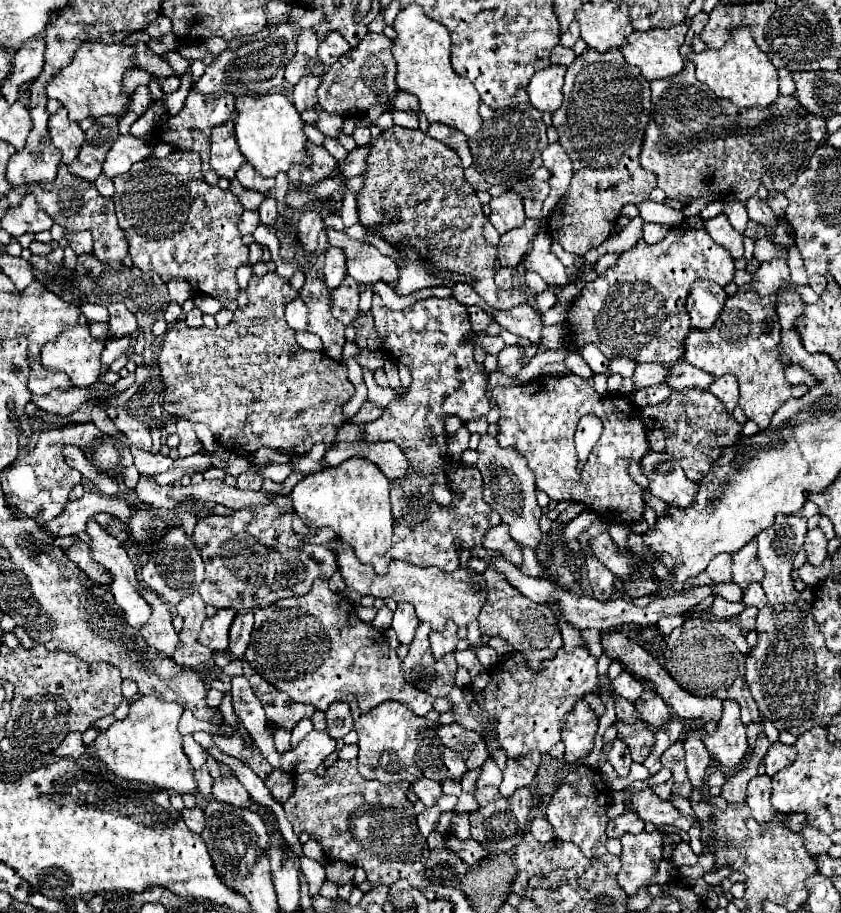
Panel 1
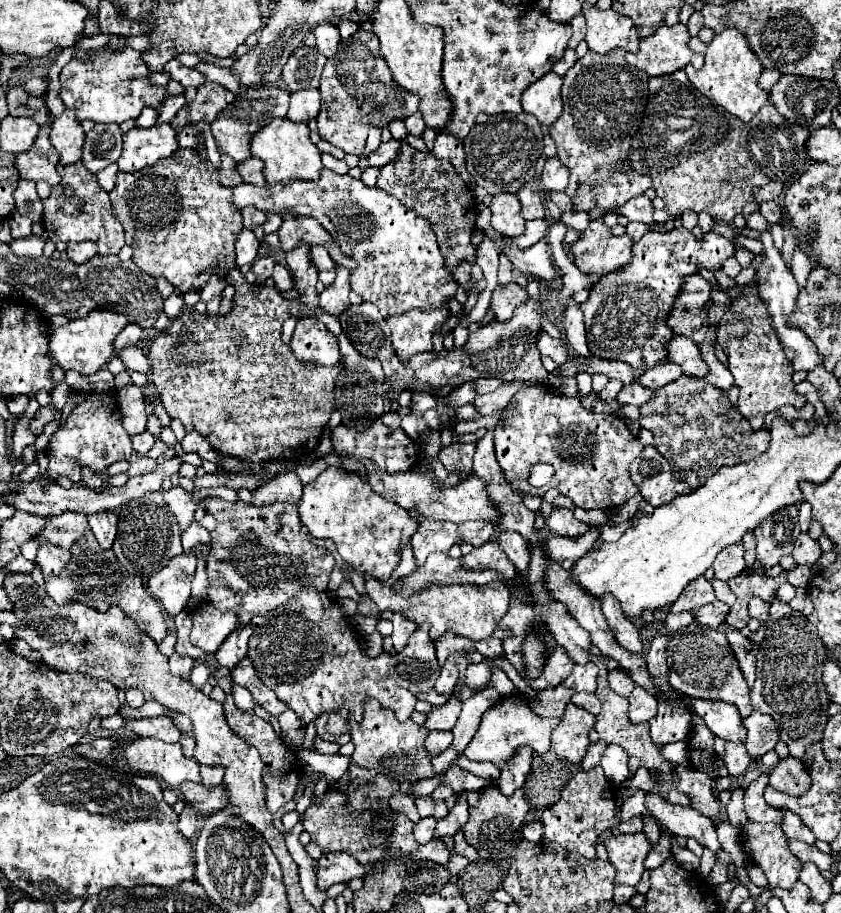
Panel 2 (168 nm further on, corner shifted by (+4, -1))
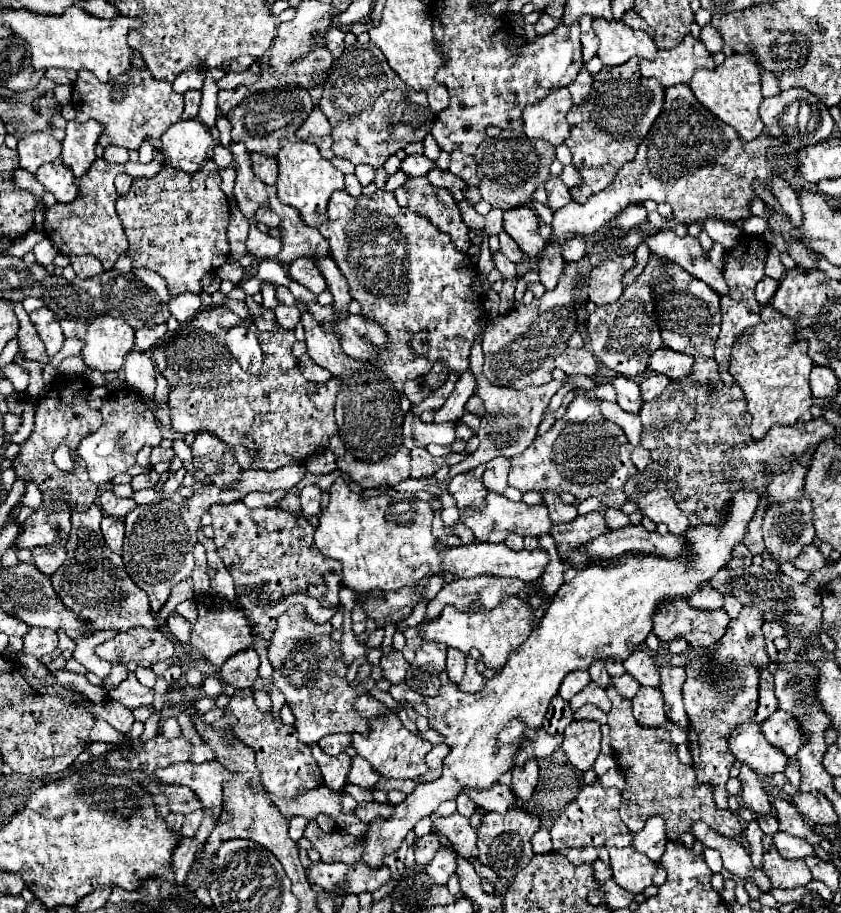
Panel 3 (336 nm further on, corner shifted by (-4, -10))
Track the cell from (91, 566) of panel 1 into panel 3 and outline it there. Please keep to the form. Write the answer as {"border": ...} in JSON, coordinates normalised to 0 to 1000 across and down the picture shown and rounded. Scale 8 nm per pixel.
{"border":[[[65,594],[65,598],[44,598],[37,602],[39,611],[42,611],[42,620],[61,631],[68,627],[68,622],[75,618],[77,613],[77,596],[75,594]]]}

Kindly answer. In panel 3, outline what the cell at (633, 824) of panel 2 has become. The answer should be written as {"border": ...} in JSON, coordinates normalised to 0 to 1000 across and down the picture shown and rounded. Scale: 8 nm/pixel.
{"border":[[[774,894],[767,903],[767,907],[757,913],[753,913],[753,927],[769,935],[776,944],[784,944],[788,931],[791,931],[791,922],[793,922],[793,916],[791,916],[791,900],[786,894]]]}

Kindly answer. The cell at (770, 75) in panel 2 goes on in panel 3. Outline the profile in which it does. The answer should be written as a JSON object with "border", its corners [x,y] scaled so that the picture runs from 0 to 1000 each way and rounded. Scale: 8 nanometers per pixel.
{"border":[[[900,66],[900,70],[902,70],[902,77],[905,77],[905,92],[907,92],[907,105],[919,105],[919,103],[924,103],[924,101],[929,101],[926,99],[926,88],[917,81],[917,79],[912,79],[907,72],[905,72],[905,68]]]}

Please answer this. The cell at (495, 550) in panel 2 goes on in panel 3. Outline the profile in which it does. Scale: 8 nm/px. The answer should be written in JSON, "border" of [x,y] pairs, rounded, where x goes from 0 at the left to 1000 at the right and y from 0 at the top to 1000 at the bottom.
{"border":[[[565,631],[555,635],[539,635],[527,642],[527,646],[517,653],[517,659],[508,662],[505,679],[517,679],[527,670],[529,664],[541,664],[548,670],[560,670],[562,666],[584,668],[600,653],[612,653],[624,637],[617,633],[586,633],[586,631]]]}

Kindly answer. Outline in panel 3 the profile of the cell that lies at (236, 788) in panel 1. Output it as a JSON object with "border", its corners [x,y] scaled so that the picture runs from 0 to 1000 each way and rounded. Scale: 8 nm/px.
{"border":[[[196,861],[194,865],[199,878],[201,878],[201,887],[206,892],[225,892],[234,885],[239,885],[237,874],[232,874],[232,870],[227,870],[227,865],[222,865],[222,861]]]}

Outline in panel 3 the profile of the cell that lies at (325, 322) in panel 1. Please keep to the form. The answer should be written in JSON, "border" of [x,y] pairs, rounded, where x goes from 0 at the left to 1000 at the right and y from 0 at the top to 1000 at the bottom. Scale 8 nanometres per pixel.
{"border":[[[360,388],[360,390],[356,392],[356,405],[360,407],[363,414],[367,414],[367,416],[375,418],[375,421],[386,421],[386,418],[394,416],[394,410],[391,410],[386,403],[377,401],[375,396],[370,396],[370,390],[367,390],[367,388]]]}

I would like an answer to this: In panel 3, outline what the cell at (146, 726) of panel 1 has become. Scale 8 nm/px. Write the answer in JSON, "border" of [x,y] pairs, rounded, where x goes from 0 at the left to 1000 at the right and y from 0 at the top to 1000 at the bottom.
{"border":[[[260,835],[251,837],[203,837],[199,841],[189,841],[184,850],[194,859],[218,859],[227,863],[244,887],[251,887],[256,900],[263,896],[265,887],[265,857],[272,857],[275,846]]]}

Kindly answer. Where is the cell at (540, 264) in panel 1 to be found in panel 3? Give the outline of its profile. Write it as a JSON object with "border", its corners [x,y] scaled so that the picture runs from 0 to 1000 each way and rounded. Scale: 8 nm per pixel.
{"border":[[[600,252],[593,254],[593,274],[596,274],[608,287],[617,287],[617,285],[622,283],[622,276],[617,274],[617,269],[612,267],[612,263],[610,263]]]}

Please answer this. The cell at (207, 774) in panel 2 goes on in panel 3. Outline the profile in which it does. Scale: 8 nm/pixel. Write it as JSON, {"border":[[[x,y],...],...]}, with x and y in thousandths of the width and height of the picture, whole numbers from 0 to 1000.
{"border":[[[244,894],[244,898],[239,900],[239,907],[234,909],[229,918],[215,918],[215,924],[208,929],[206,940],[203,940],[203,949],[208,955],[208,968],[213,970],[220,968],[220,959],[227,953],[227,946],[232,944],[232,933],[244,924],[253,907],[256,907],[256,900],[251,900],[251,896]]]}

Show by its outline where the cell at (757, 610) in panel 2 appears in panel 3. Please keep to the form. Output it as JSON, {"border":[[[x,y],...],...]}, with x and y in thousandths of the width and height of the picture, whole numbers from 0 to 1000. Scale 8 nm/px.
{"border":[[[910,681],[907,683],[907,694],[912,701],[922,701],[933,697],[933,688],[929,686],[929,681]]]}

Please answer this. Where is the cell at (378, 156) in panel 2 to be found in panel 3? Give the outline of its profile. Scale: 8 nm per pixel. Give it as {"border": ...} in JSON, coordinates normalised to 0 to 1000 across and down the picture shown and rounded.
{"border":[[[484,171],[477,180],[477,186],[486,193],[508,193],[508,188],[517,182],[515,175],[510,175],[508,171]]]}

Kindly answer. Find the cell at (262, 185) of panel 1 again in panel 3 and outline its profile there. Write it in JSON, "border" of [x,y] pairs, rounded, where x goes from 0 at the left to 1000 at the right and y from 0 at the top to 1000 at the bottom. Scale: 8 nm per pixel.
{"border":[[[298,169],[301,173],[301,186],[306,191],[308,197],[313,197],[315,202],[325,204],[329,197],[329,177],[327,171],[315,171],[315,169]]]}

